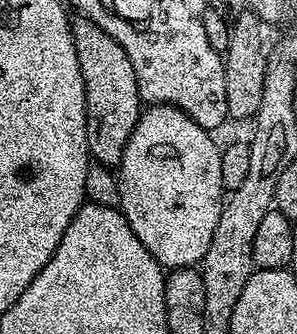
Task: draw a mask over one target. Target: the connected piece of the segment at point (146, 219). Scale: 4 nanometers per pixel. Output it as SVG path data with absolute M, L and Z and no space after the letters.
M155 104L142 111L123 158L116 165L121 213L127 218L131 230L135 230L135 238L147 246L149 253L161 263L162 269L200 265L207 254L207 246L211 246L215 226L219 226L223 203L221 148L209 136L212 135L199 127L183 110L173 108L170 104Z

